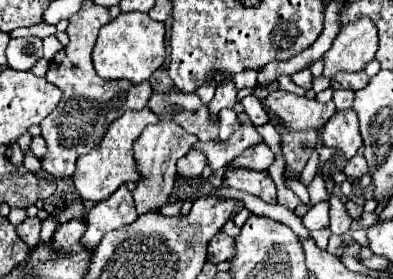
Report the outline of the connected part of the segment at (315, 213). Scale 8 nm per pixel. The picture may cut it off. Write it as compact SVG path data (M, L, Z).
M320 201L316 203L314 207L310 207L310 211L302 217L304 225L308 231L314 231L314 229L328 229L330 225L330 219L328 219L328 201Z

